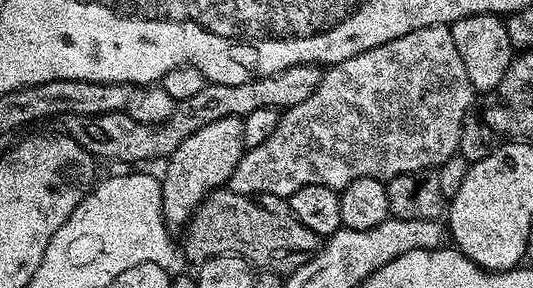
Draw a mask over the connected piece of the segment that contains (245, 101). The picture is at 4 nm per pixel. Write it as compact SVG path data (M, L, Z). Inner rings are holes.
M298 63L281 73L266 75L260 79L250 79L241 85L217 85L207 83L193 97L185 97L176 102L173 113L164 123L142 123L133 121L126 111L117 113L101 113L93 117L62 116L62 130L81 149L85 149L96 160L112 159L115 163L131 163L127 165L147 165L150 159L166 160L197 129L210 125L212 121L221 121L223 117L242 119L256 109L286 109L293 105L301 105L313 89L322 81L324 72L313 63Z

